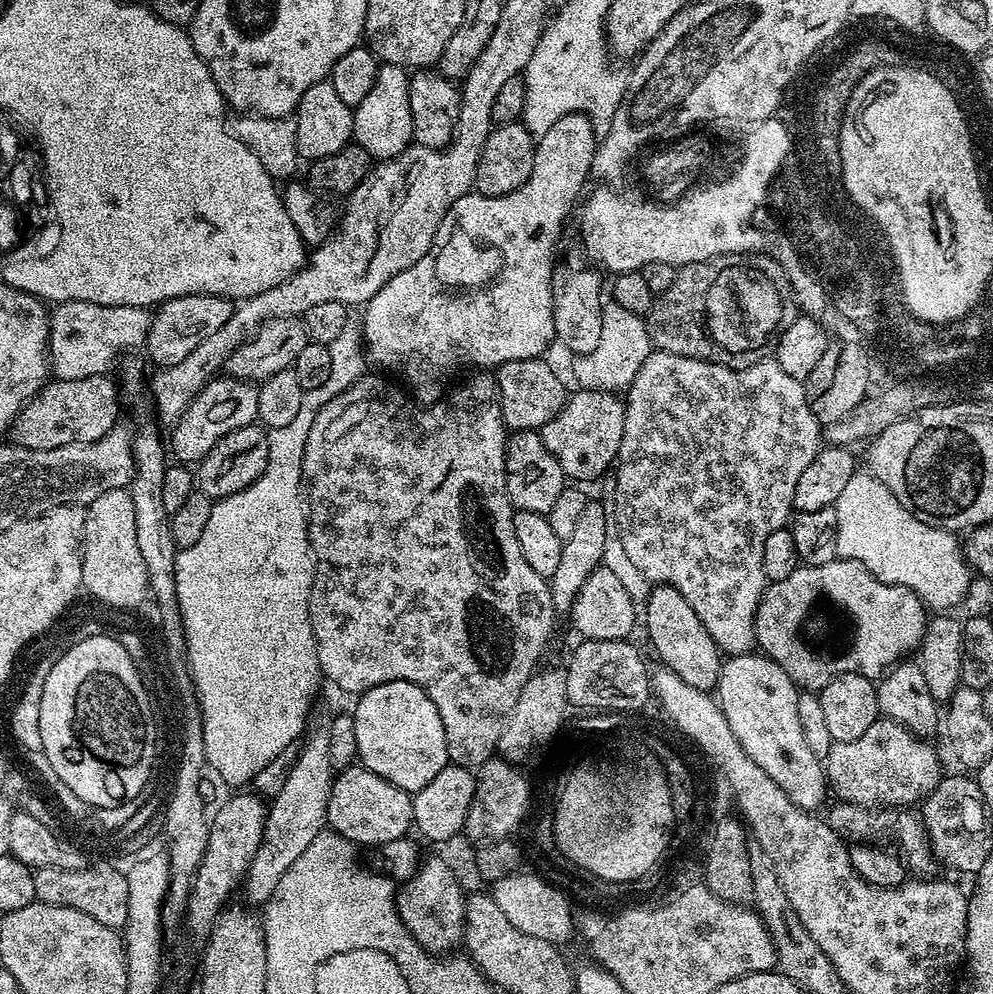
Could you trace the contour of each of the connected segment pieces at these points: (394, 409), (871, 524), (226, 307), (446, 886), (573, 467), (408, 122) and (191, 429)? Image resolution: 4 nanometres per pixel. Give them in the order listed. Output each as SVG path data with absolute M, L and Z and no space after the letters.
M484 370L472 375L476 376L470 377L461 388L454 389L452 396L445 400L437 399L428 407L412 405L408 401L409 393L403 387L395 388L391 384L393 381L383 375L361 376L342 394L326 402L326 406L322 406L314 418L314 426L310 428L306 450L302 454L302 470L306 481L308 537L316 562L316 576L312 580L308 603L308 621L314 630L323 679L353 694L399 680L418 686L427 694L430 702L434 702L442 718L449 761L463 768L479 770L486 761L497 755L502 726L514 711L514 702L518 702L522 686L526 686L533 672L537 671L541 663L540 655L552 636L552 619L557 619L558 614L552 609L549 581L534 574L514 535L514 509L506 490L506 446L510 432L504 426L496 377Z
M857 470L852 475L834 507L838 514L838 550L843 559L862 562L862 566L866 566L866 570L882 582L906 586L911 592L917 592L929 609L952 610L955 604L963 602L968 587L974 581L974 573L957 533L935 528L914 518L914 514L910 514L910 510L906 510L906 506L902 506L902 502L898 502L898 498L894 498L882 481L868 470Z
M179 296L164 301L152 312L152 321L148 331L146 353L156 363L157 369L178 366L182 358L190 358L202 342L206 342L232 317L233 301L225 296Z
M432 856L421 863L409 880L403 881L398 892L398 911L408 932L419 944L436 954L448 954L464 938L464 905L466 891L456 872L440 856Z
M580 388L567 397L562 410L538 429L546 450L558 458L565 477L572 482L596 480L615 465L622 446L625 401L615 392L595 392Z
M381 63L376 70L376 81L370 94L355 105L352 117L352 134L355 143L365 148L369 157L377 161L392 160L412 143L412 119L410 118L410 94L408 93L409 69L397 64Z
M229 376L210 380L171 427L172 436L168 438L171 455L173 452L179 463L199 463L226 434L255 423L257 408L257 387L251 381Z

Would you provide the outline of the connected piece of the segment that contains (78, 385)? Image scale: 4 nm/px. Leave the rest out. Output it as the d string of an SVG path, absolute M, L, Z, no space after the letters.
M107 375L77 380L49 379L12 421L11 443L30 450L54 450L67 444L98 442L98 438L117 427L116 415L120 412L117 385L108 379Z

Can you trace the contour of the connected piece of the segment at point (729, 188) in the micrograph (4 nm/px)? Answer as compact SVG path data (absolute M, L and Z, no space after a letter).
M766 128L763 132L755 132L752 135L751 142L746 148L746 158L742 158L742 163L744 169L741 171L735 171L730 173L723 178L717 178L712 186L707 187L706 190L701 190L701 192L694 192L690 194L688 198L682 198L675 202L660 203L660 204L635 204L632 200L627 200L624 196L619 196L616 192L611 192L611 187L600 186L604 188L596 188L592 193L589 191L587 193L586 199L583 201L582 207L579 209L580 212L580 232L584 235L584 248L588 251L589 256L597 260L594 261L597 265L605 264L606 267L612 271L612 274L619 274L622 272L639 272L647 264L653 264L654 262L670 262L677 266L682 264L689 264L690 262L698 262L699 260L705 260L711 256L723 256L725 254L748 254L748 243L752 241L752 231L746 230L746 225L748 225L748 216L752 213L752 207L756 205L756 200L760 200L761 194L764 192L764 184L768 184L768 176L772 176L772 170L774 164L780 164L780 156L782 154L782 149L788 145L788 136L782 135L782 132L777 128Z

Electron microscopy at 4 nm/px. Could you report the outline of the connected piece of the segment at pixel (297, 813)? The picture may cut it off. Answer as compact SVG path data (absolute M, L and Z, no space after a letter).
M320 730L312 737L310 736L299 745L294 766L290 770L290 774L286 774L286 786L282 786L282 790L278 790L278 794L271 797L270 803L267 805L268 818L264 822L262 842L258 846L258 854L254 854L248 867L248 873L242 881L242 892L248 895L250 903L257 904L257 906L268 903L278 886L278 882L282 882L282 874L286 874L286 870L290 870L290 866L294 866L294 862L298 862L298 858L302 854L306 854L306 846L310 846L310 842L314 842L314 838L318 838L318 834L325 831L326 828L328 799L334 779L334 769L330 762L328 734L327 731Z

